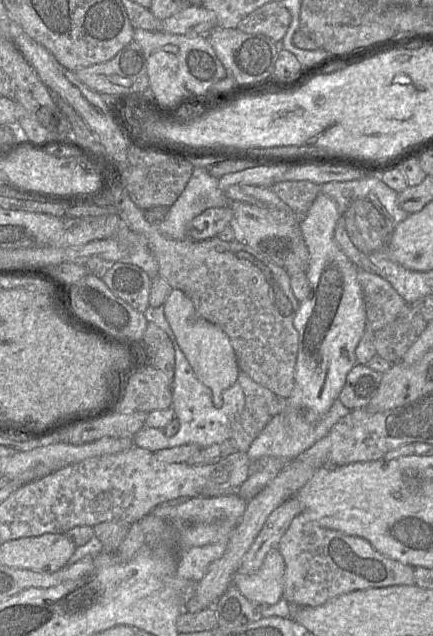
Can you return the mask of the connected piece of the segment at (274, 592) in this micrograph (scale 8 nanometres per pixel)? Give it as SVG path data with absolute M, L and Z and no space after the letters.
M278 548L271 550L253 574L234 574L232 585L249 601L259 605L276 604L283 597L285 563Z

